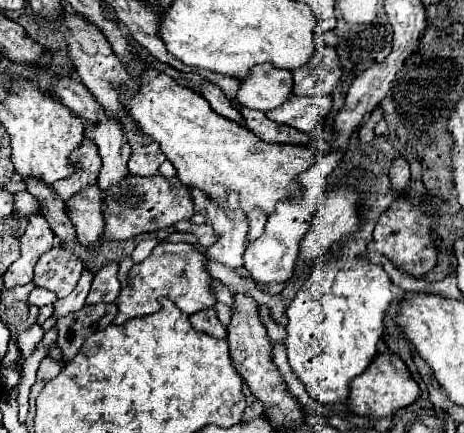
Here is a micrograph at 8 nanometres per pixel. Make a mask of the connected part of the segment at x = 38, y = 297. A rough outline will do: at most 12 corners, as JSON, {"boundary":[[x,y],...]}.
{"boundary":[[43,287],[29,293],[29,303],[37,307],[51,305],[55,293]]}

